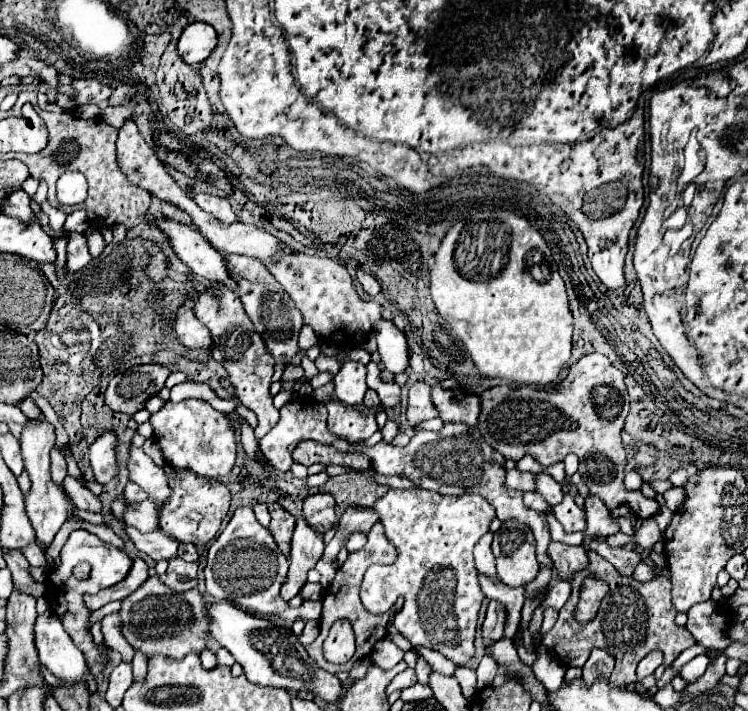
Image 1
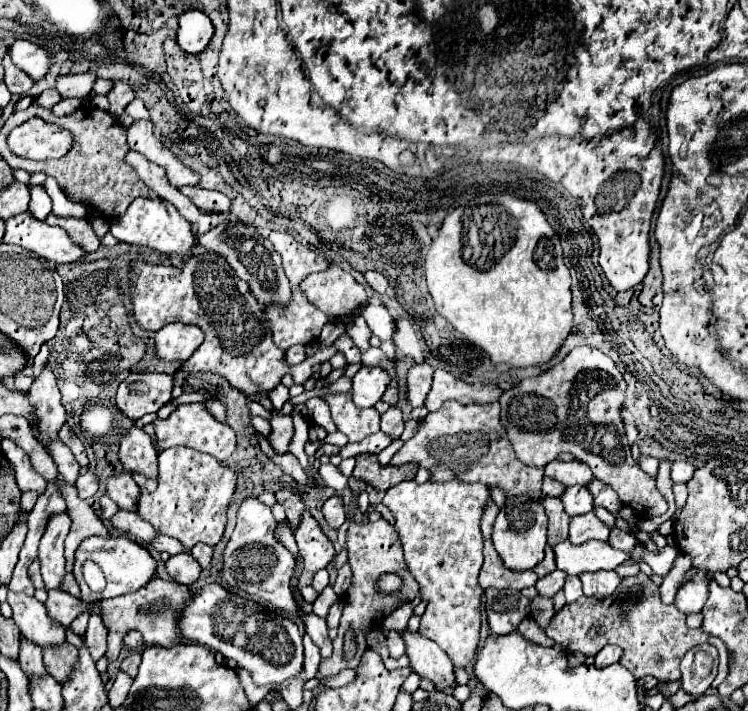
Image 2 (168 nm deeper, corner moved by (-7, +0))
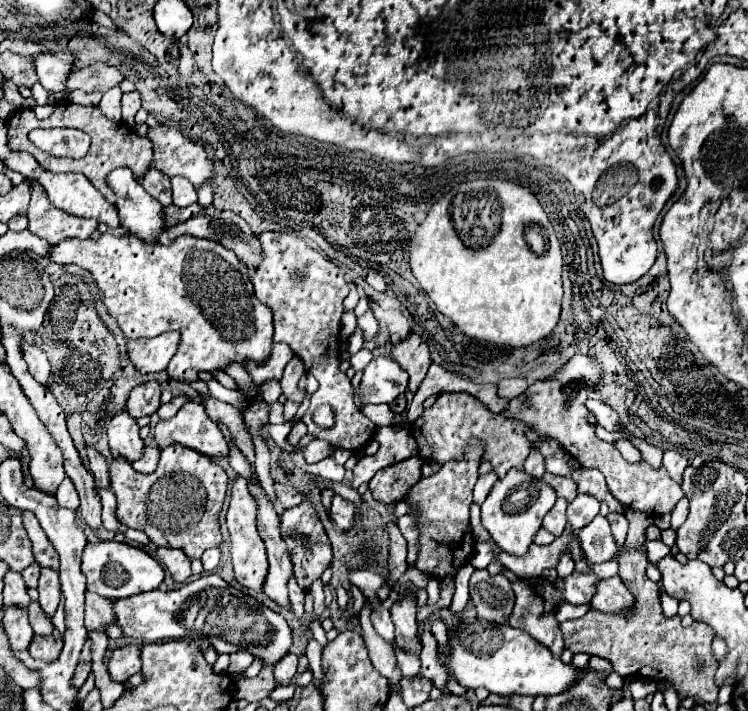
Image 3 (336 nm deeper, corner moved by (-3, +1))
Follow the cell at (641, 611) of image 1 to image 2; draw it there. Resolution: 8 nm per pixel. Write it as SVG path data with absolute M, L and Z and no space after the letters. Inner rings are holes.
M638 573L636 577L624 577L620 585L626 585L626 589L618 589L616 595L606 599L594 599L594 597L580 597L578 601L564 605L546 627L546 635L556 641L556 645L564 653L580 651L586 657L590 653L598 653L608 643L620 645L624 649L624 655L620 659L620 665L624 665L636 679L642 679L646 675L656 677L658 681L678 681L680 679L680 659L696 645L710 643L717 647L719 665L717 677L712 687L718 687L728 677L728 649L726 645L710 637L708 633L700 629L690 629L686 625L686 615L680 613L674 605L664 605L660 599L658 585L650 581L648 575ZM626 597L626 613L622 615L618 611L616 601L622 601Z

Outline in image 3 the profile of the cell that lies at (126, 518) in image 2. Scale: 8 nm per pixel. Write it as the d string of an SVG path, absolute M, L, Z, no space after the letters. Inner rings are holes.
M98 486L96 492L102 502L102 526L106 530L120 530L120 522L116 520L116 498L114 498L112 490Z

